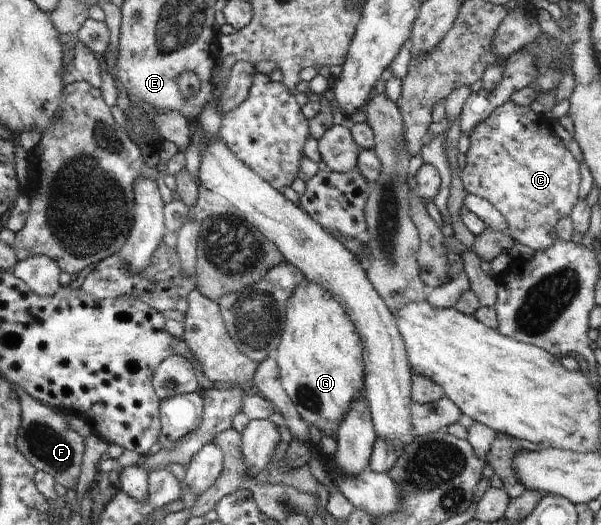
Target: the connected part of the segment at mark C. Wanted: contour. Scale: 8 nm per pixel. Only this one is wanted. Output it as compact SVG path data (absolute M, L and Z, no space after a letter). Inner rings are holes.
M509 100L498 106L484 121L474 126L474 129L467 134L470 140L470 147L468 153L464 156L466 164L458 174L462 181L462 188L466 193L481 197L486 200L503 218L509 229L511 240L530 247L533 251L544 251L549 248L557 239L554 233L554 226L556 222L563 217L566 217L571 212L574 204L577 202L577 192L580 181L579 164L570 155L570 152L564 148L562 140L559 140L546 125L545 116L534 114L529 106L520 107L513 104Z

